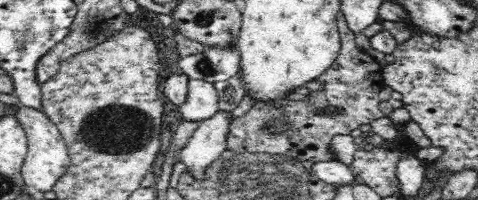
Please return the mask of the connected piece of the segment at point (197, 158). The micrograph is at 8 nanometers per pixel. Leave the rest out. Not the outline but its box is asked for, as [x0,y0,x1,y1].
[178,109,232,181]

